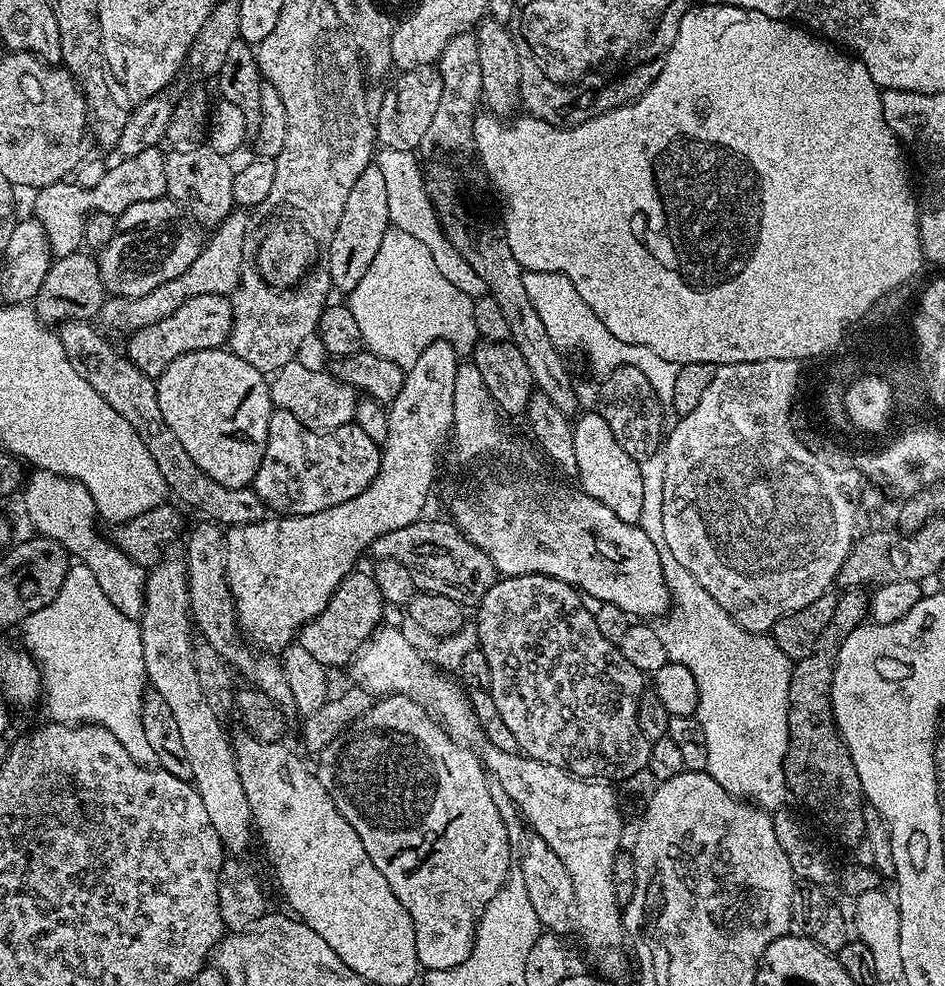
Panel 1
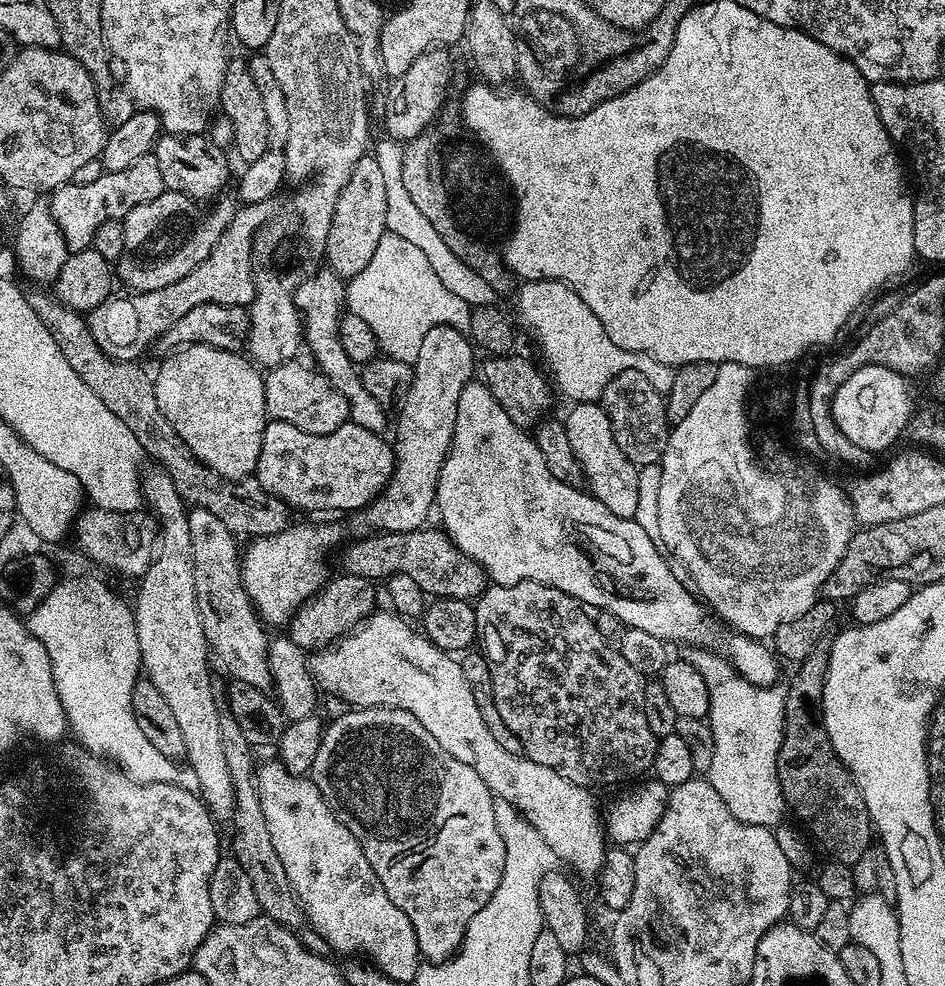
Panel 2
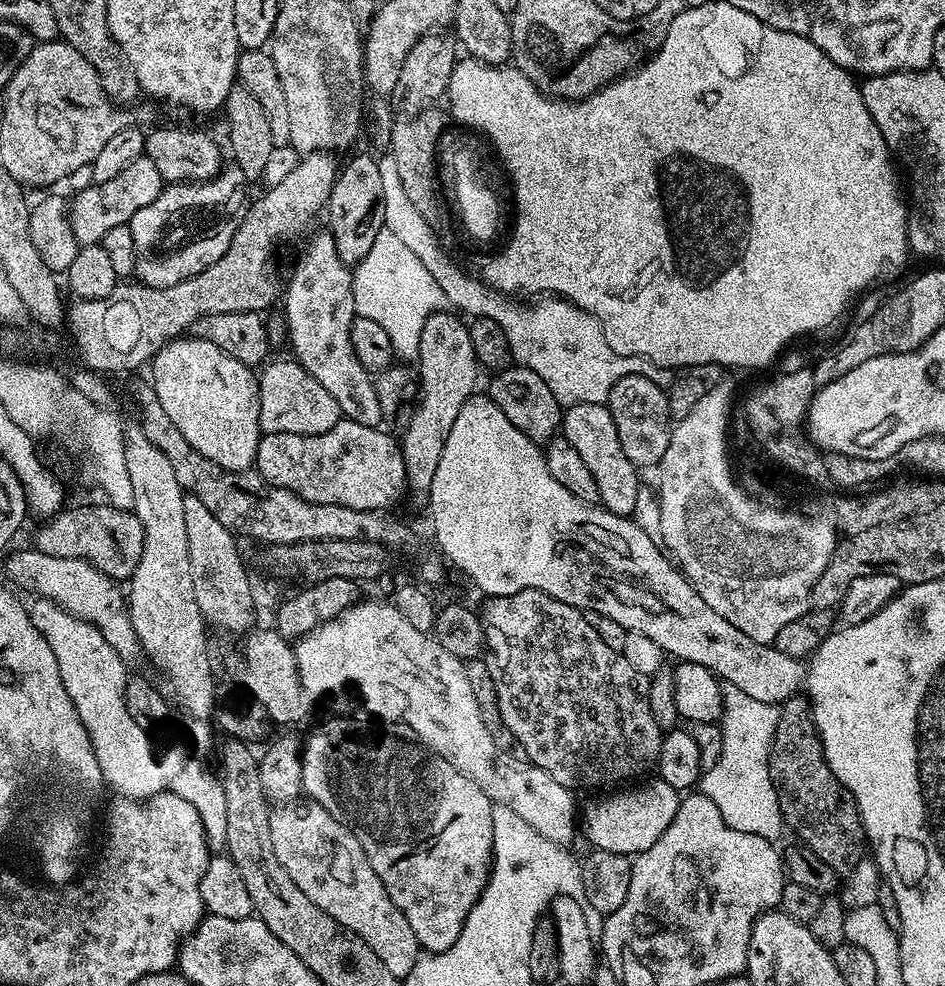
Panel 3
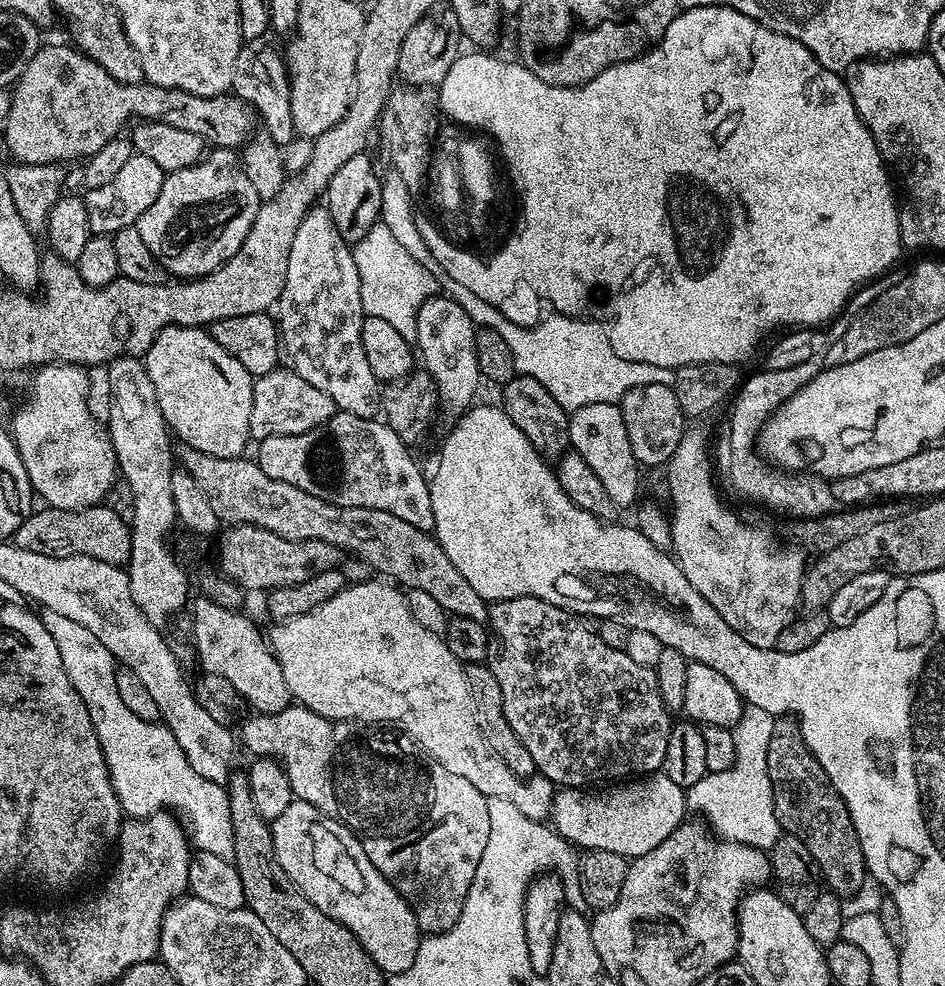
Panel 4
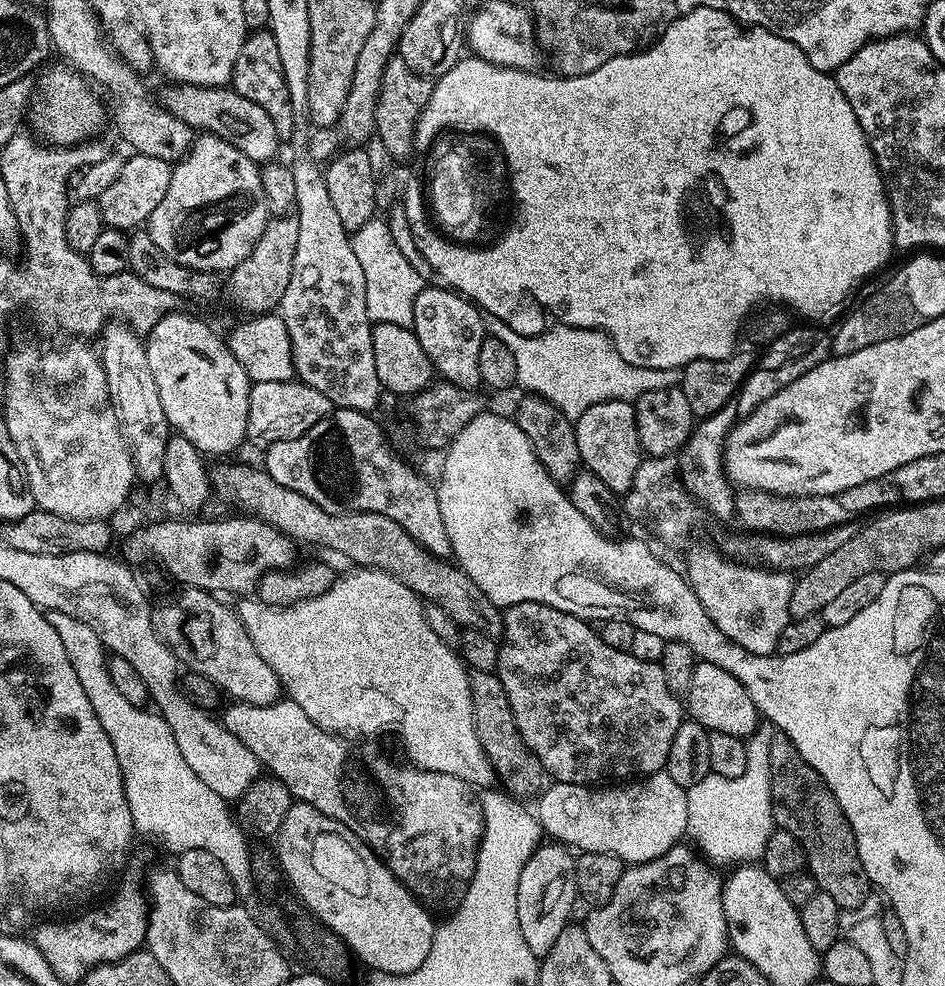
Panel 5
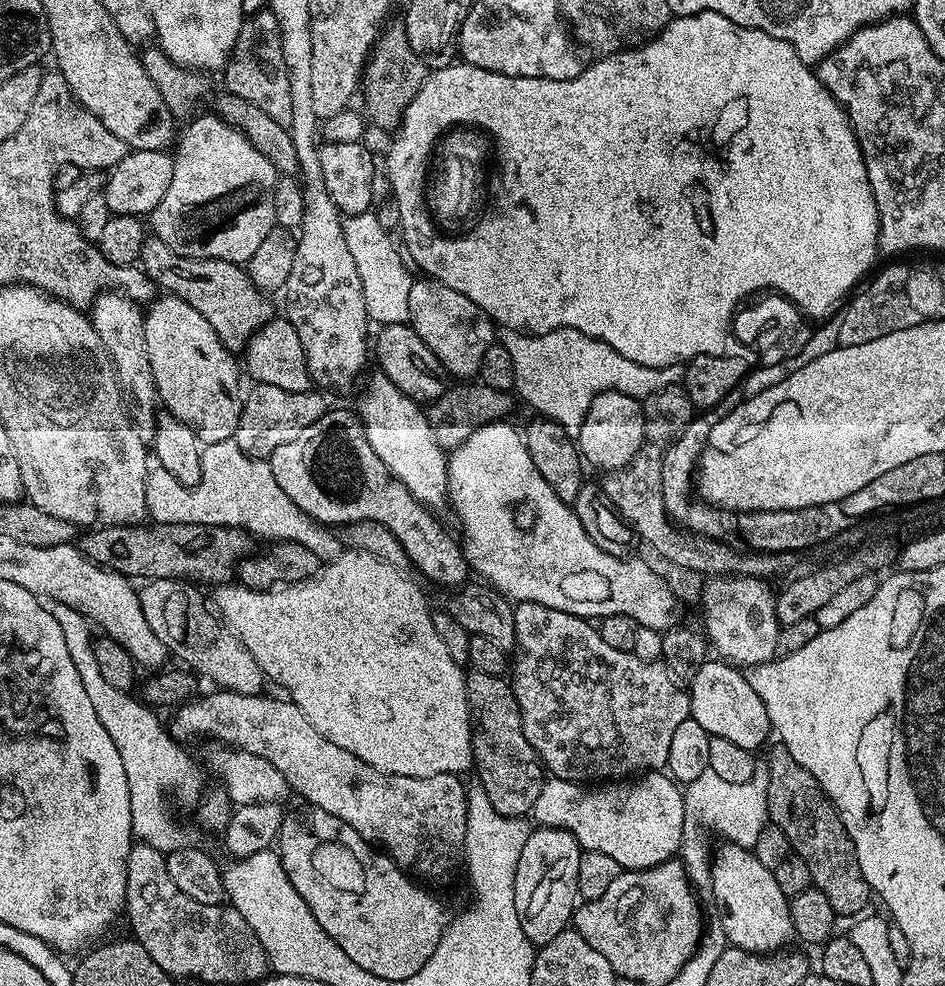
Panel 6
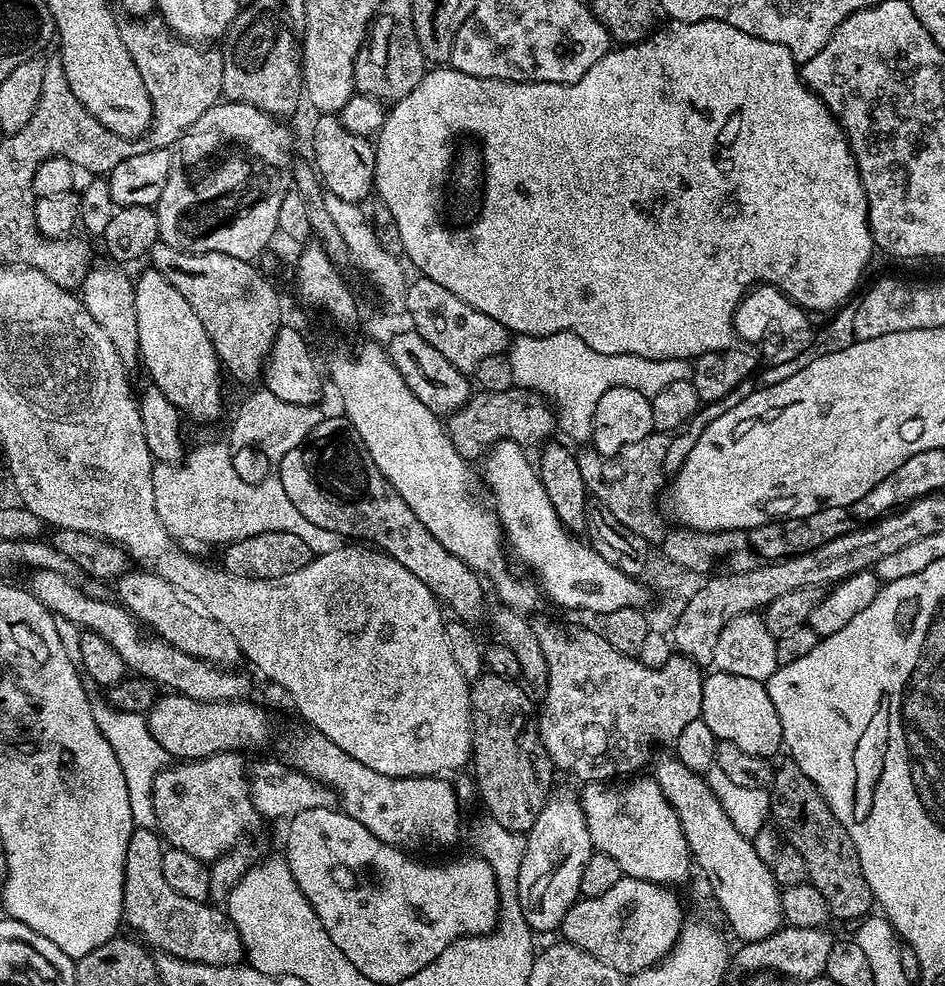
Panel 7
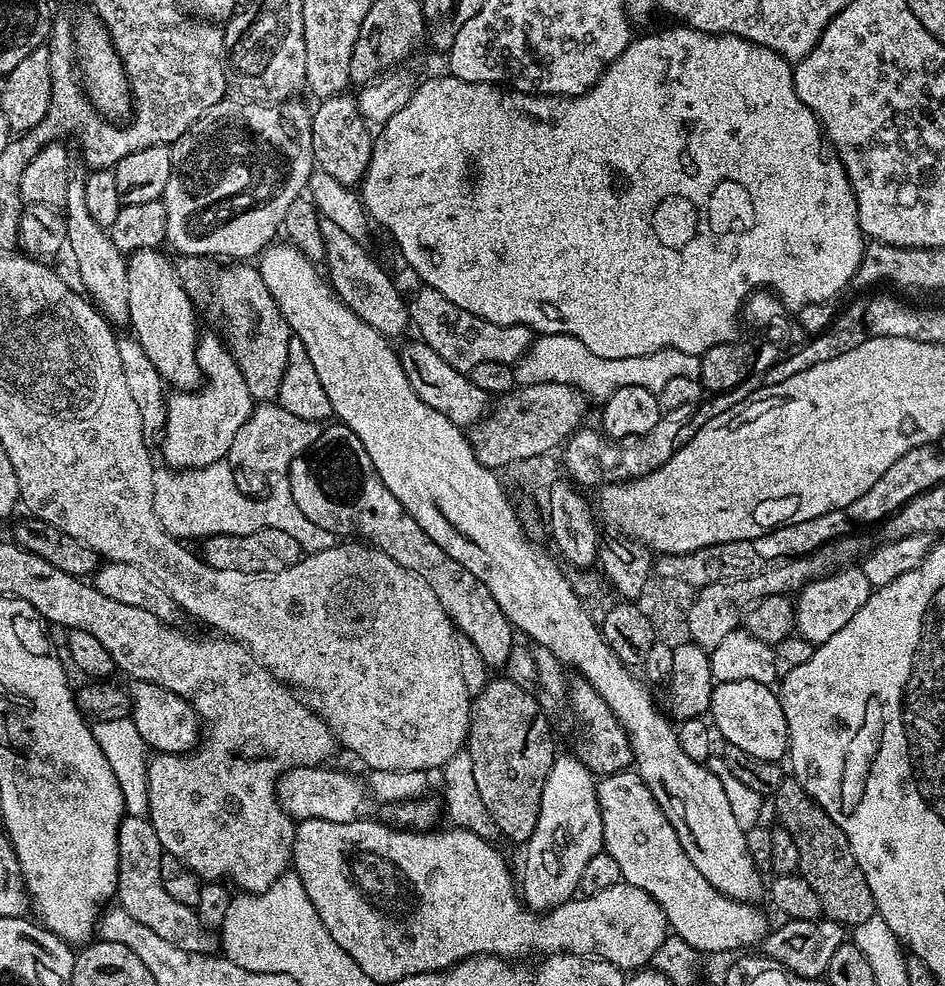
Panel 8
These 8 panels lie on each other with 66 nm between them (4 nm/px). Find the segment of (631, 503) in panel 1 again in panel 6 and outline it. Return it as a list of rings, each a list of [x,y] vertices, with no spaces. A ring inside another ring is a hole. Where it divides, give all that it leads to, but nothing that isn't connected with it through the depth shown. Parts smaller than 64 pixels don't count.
[[[614,391],[600,393],[593,398],[578,437],[580,455],[587,463],[589,460],[594,467],[601,468],[601,473],[615,474],[628,467],[645,443],[644,406],[641,401]]]

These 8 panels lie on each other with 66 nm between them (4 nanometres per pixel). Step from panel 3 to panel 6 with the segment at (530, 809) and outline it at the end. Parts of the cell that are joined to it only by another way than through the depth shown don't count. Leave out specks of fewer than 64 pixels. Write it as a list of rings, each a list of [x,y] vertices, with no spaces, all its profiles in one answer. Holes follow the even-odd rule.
[[[344,550],[339,558],[325,563],[320,573],[311,576],[300,584],[281,584],[275,588],[266,590],[254,590],[245,588],[239,582],[229,582],[219,585],[215,589],[215,611],[221,620],[235,636],[240,639],[242,646],[250,650],[250,658],[258,662],[265,677],[285,688],[287,699],[302,710],[306,722],[322,734],[334,746],[342,746],[342,750],[350,750],[354,758],[362,758],[374,770],[385,772],[387,776],[413,776],[414,778],[426,778],[434,774],[451,772],[464,774],[464,771],[473,767],[472,758],[472,719],[468,709],[468,695],[466,694],[466,672],[461,665],[450,658],[450,650],[446,650],[446,642],[438,638],[438,630],[434,630],[432,621],[433,609],[428,608],[428,600],[424,592],[408,577],[407,571],[394,567],[390,562],[374,558],[370,554],[359,550]]]

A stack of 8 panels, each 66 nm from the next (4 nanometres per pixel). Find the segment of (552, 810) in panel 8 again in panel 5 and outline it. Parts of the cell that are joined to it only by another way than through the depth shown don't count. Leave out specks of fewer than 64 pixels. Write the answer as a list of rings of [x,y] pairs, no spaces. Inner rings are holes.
[[[544,842],[536,849],[534,855],[522,866],[522,874],[518,878],[518,894],[516,905],[518,906],[518,930],[522,930],[522,939],[526,946],[530,946],[530,954],[542,958],[550,954],[550,946],[554,946],[558,934],[573,919],[572,907],[578,904],[576,890],[576,856],[565,845],[557,842]]]

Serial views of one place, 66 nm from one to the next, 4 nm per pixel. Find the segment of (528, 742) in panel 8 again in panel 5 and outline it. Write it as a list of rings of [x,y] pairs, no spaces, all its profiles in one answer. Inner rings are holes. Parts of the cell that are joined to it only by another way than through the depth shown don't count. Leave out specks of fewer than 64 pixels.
[[[469,671],[468,681],[476,733],[486,758],[492,763],[492,771],[498,784],[500,780],[499,787],[513,798],[532,795],[535,797],[545,783],[546,773],[538,758],[530,750],[530,746],[526,746],[514,722],[514,714],[510,710],[510,702],[506,698],[506,690],[499,676],[495,672]]]

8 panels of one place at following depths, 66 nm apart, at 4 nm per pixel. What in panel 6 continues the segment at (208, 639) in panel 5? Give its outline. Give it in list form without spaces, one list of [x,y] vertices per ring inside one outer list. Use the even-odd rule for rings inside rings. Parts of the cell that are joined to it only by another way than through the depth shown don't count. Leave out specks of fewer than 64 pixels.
[[[149,580],[139,589],[142,614],[150,622],[150,630],[158,634],[158,642],[168,647],[173,657],[181,660],[193,673],[213,680],[220,690],[255,696],[265,691],[264,671],[250,658],[250,650],[231,632],[211,607],[204,605],[201,589],[182,580]]]

